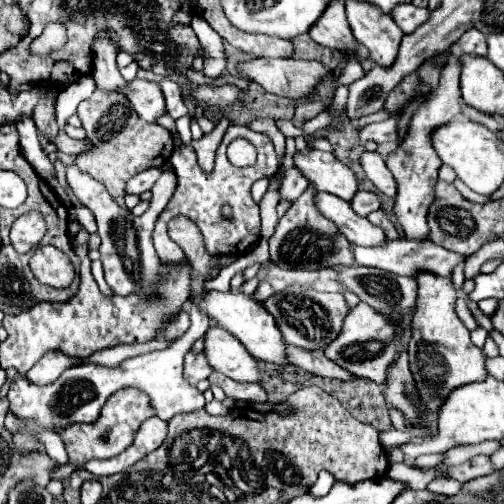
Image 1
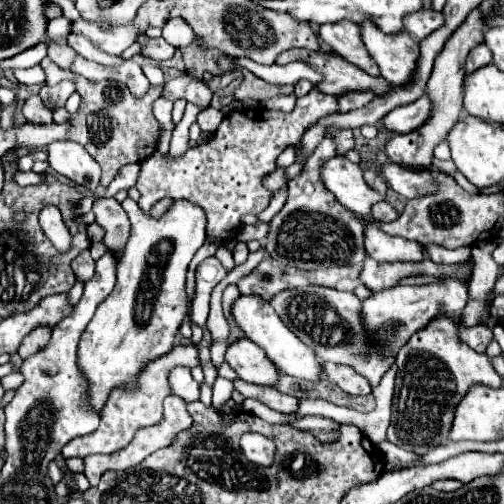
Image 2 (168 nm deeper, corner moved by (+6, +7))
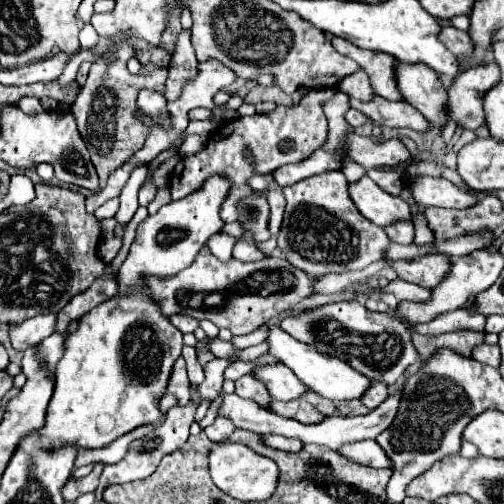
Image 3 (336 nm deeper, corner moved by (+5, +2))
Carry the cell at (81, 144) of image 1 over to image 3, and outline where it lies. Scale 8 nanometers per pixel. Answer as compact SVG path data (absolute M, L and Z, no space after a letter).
M29 96L21 98L21 100L17 102L17 106L19 106L23 112L27 112L27 114L37 114L39 110L43 110L39 98L29 98Z

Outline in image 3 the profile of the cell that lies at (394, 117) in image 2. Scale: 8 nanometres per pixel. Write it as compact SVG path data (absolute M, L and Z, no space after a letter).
M485 62L461 72L447 90L447 120L453 120L463 130L477 130L483 118L483 94L499 82L499 66Z

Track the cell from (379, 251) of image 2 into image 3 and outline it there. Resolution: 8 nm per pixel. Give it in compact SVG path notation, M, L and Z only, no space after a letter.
M425 254L423 258L415 258L411 262L387 262L399 278L405 282L413 282L423 288L435 288L449 272L451 262L437 254Z

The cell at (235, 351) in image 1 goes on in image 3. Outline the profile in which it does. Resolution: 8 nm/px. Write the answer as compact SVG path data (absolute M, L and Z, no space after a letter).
M265 364L265 366L255 366L251 370L259 382L263 382L271 394L273 400L295 400L303 392L307 392L307 386L303 386L297 376L283 364Z

